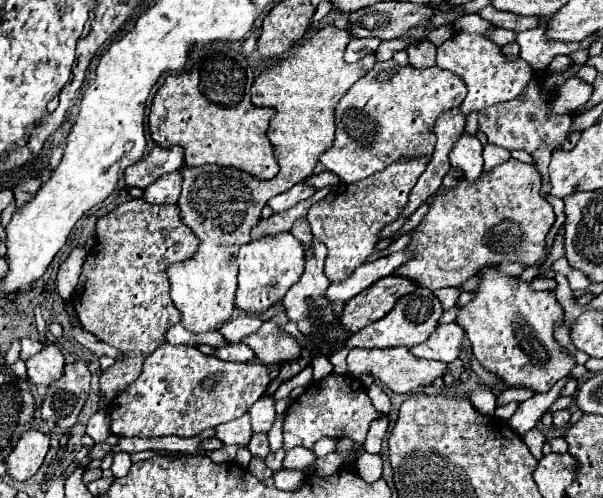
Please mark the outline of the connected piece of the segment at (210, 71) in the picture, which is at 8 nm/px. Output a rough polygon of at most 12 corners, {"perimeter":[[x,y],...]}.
{"perimeter":[[230,47],[168,77],[150,107],[156,145],[186,165],[278,173]]}

